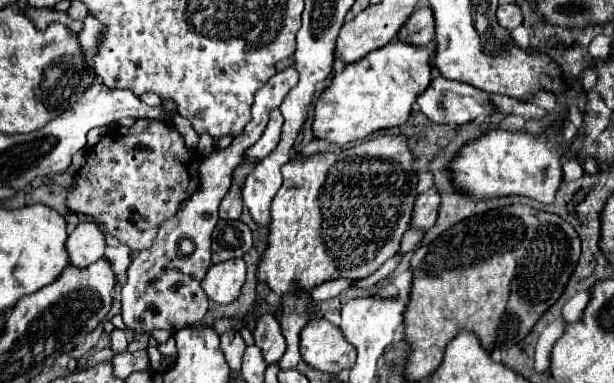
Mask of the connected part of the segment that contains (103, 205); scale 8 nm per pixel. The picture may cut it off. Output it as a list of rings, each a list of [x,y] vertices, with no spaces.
[[[137,119],[131,127],[113,127],[95,147],[89,149],[87,163],[79,169],[79,173],[73,177],[75,183],[67,189],[67,207],[75,213],[91,217],[95,223],[103,225],[115,239],[129,245],[133,251],[149,249],[161,223],[171,219],[179,211],[179,205],[199,189],[201,161],[203,155],[189,149],[175,125],[171,123],[147,123],[147,119]]]

